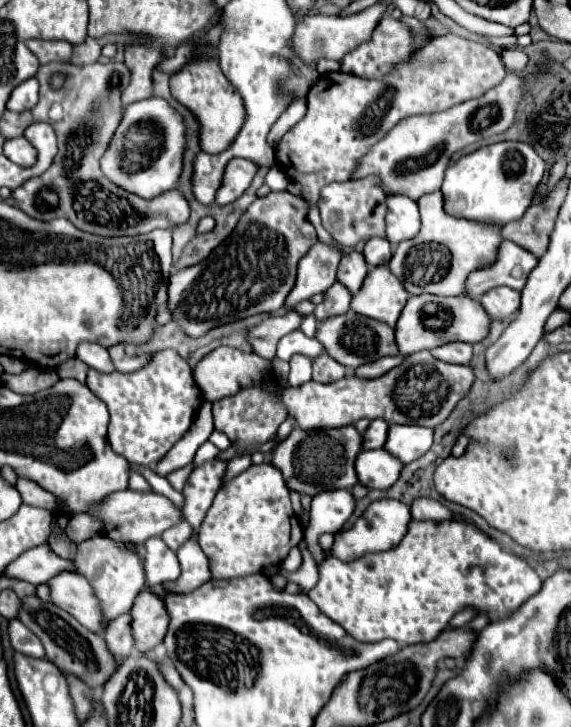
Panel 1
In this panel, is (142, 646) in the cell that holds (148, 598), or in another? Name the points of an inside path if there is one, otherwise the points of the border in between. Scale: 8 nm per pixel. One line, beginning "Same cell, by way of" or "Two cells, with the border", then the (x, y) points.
Same cell, by way of (149, 622)

